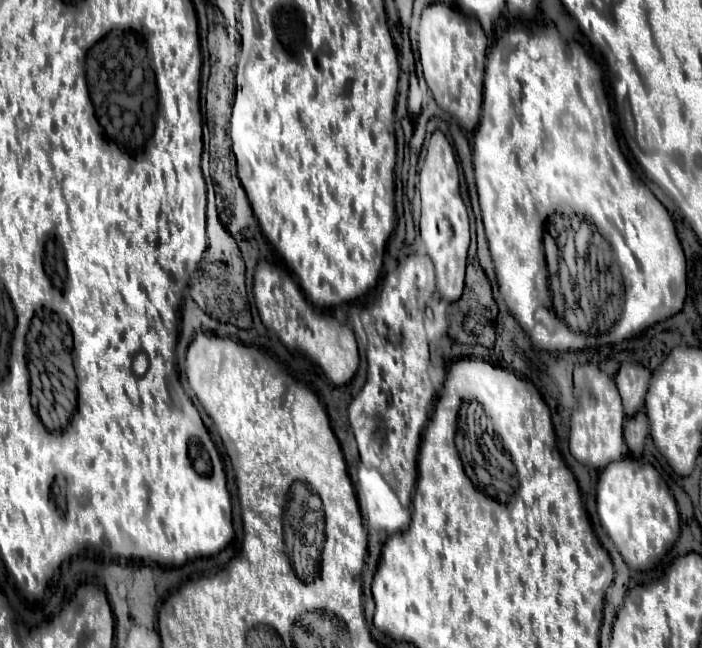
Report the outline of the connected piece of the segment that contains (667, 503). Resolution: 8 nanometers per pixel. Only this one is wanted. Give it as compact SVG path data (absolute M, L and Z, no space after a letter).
M627 456L623 462L613 462L607 466L607 470L599 472L599 482L597 482L597 514L601 520L603 530L607 536L615 542L623 562L637 570L637 572L647 572L653 570L655 564L671 550L671 546L679 538L679 512L673 494L669 492L667 484L661 480L659 472L651 464L641 464L639 460Z

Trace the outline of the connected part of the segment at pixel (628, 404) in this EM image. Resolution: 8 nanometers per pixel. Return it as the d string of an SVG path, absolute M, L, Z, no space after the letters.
M625 362L625 366L619 370L615 382L617 382L617 390L621 394L623 410L625 410L627 418L631 418L643 410L649 380L651 380L651 372L647 368L643 368L641 364Z

